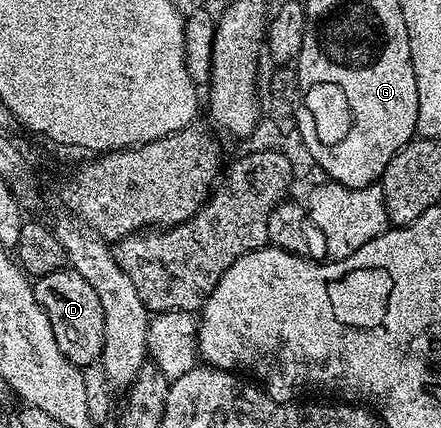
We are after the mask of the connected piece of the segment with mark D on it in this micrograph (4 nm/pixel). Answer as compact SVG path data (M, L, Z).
M64 268L49 272L49 276L34 279L33 285L41 308L49 316L57 348L61 348L66 358L77 367L84 368L98 363L103 357L105 320L101 312L101 300L97 300L97 292L93 292L85 276L73 269Z

